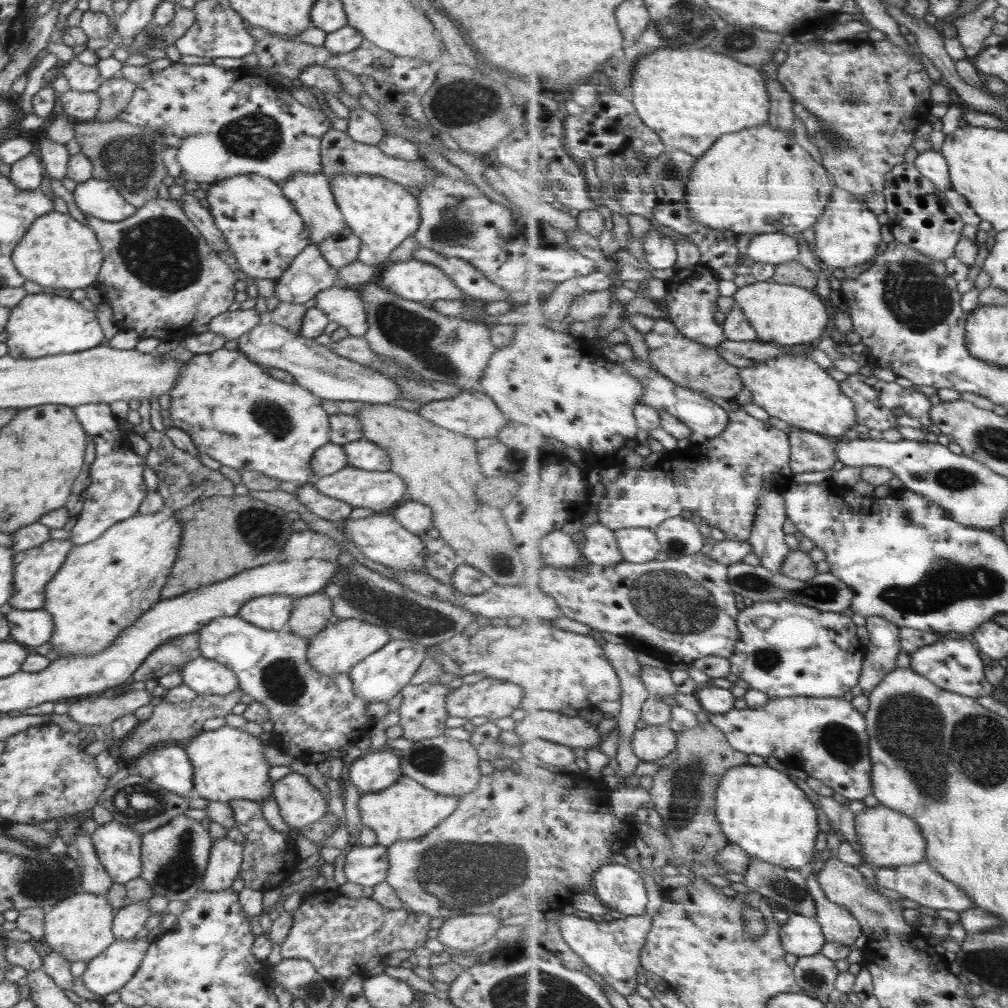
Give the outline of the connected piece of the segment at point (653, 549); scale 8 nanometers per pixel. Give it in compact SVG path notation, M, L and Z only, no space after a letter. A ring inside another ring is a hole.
M644 527L616 531L619 548L628 562L646 563L658 558L662 543L655 529Z

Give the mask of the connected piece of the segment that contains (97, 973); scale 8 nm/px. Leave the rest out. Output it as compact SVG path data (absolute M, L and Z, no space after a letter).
M146 938L130 939L130 940L115 940L106 948L102 954L94 956L89 960L86 973L81 976L83 984L88 988L89 992L94 992L98 999L102 999L107 994L119 992L119 990L132 979L138 971L146 956L150 942Z

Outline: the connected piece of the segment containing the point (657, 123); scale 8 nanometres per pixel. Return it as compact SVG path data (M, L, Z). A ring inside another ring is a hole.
M684 44L676 48L660 48L646 53L634 69L631 92L642 120L662 135L669 149L680 148L698 158L712 149L716 140L724 134L764 125L769 122L771 116L772 96L762 68L744 64L733 56L714 51L710 46L697 49L692 44Z

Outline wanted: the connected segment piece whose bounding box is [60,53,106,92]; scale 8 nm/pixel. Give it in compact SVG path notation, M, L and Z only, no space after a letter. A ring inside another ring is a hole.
M75 53L70 62L61 65L60 74L66 76L70 88L78 92L97 92L99 86L106 80L100 76L96 65L78 62L78 55Z

